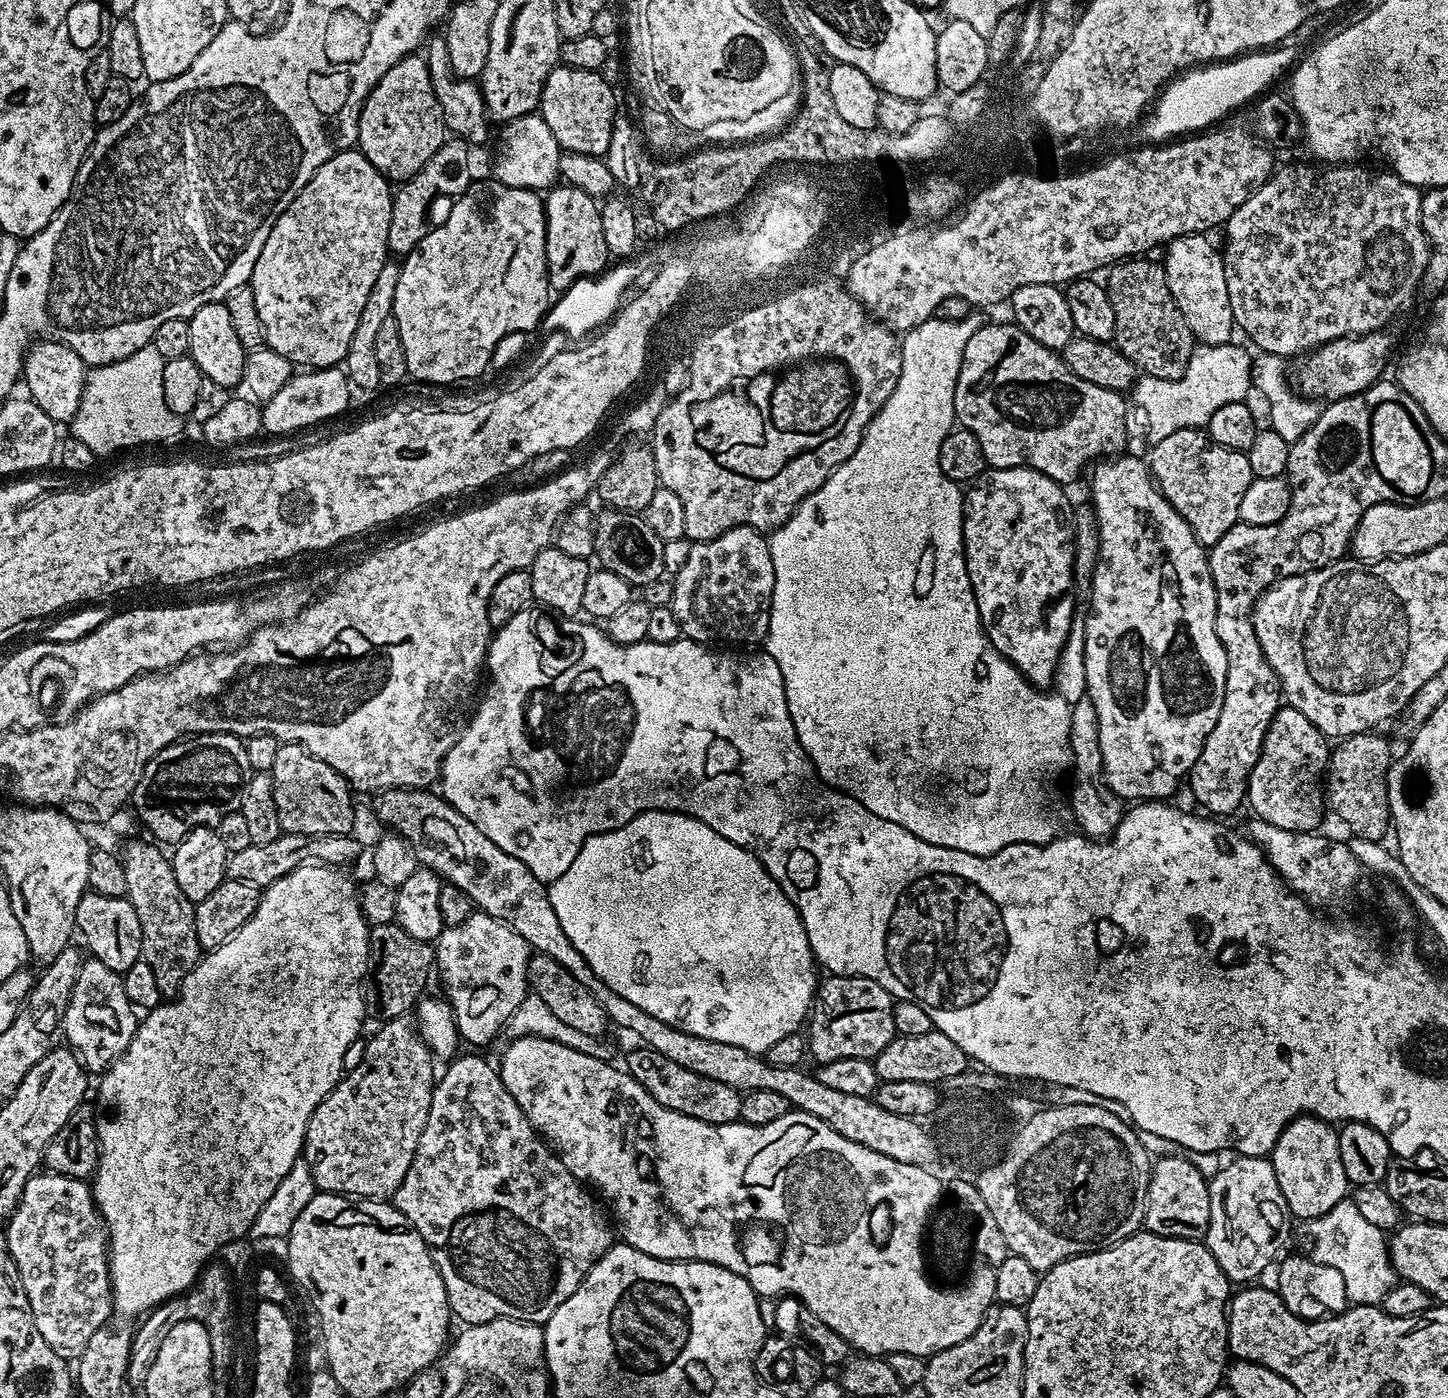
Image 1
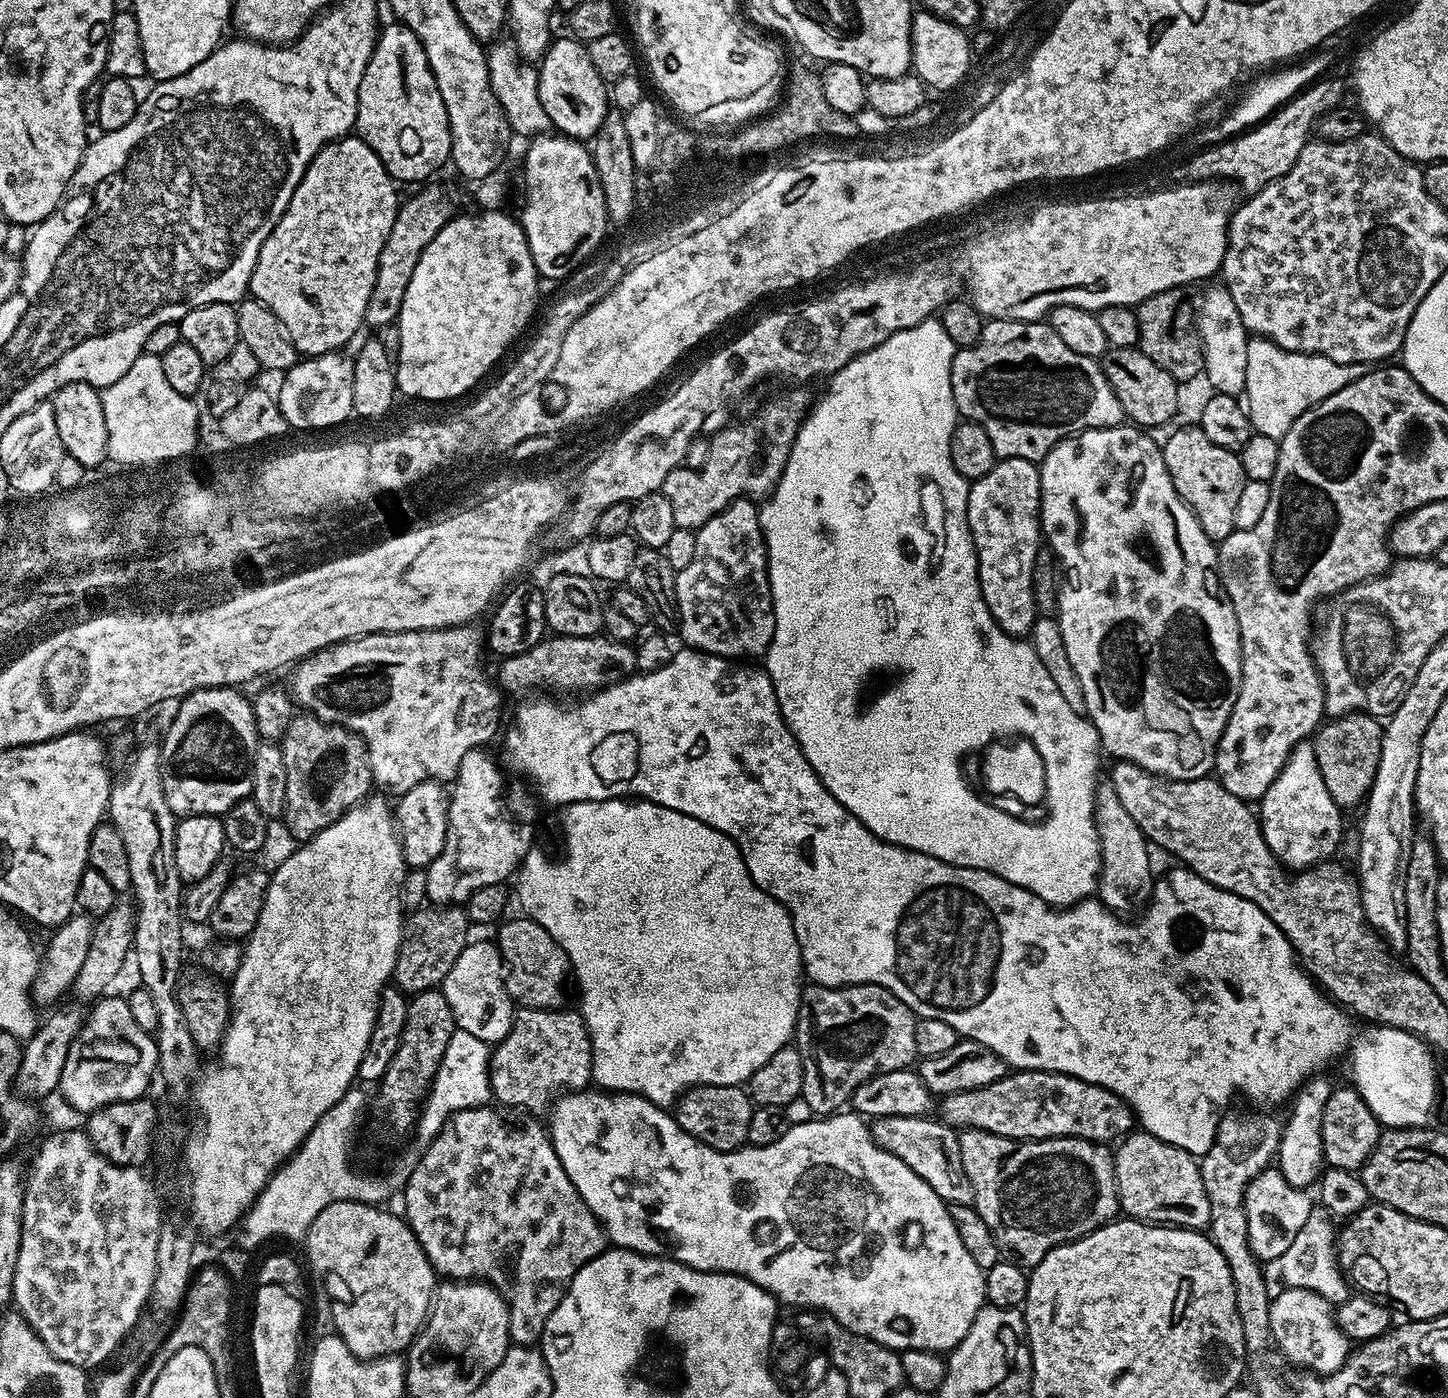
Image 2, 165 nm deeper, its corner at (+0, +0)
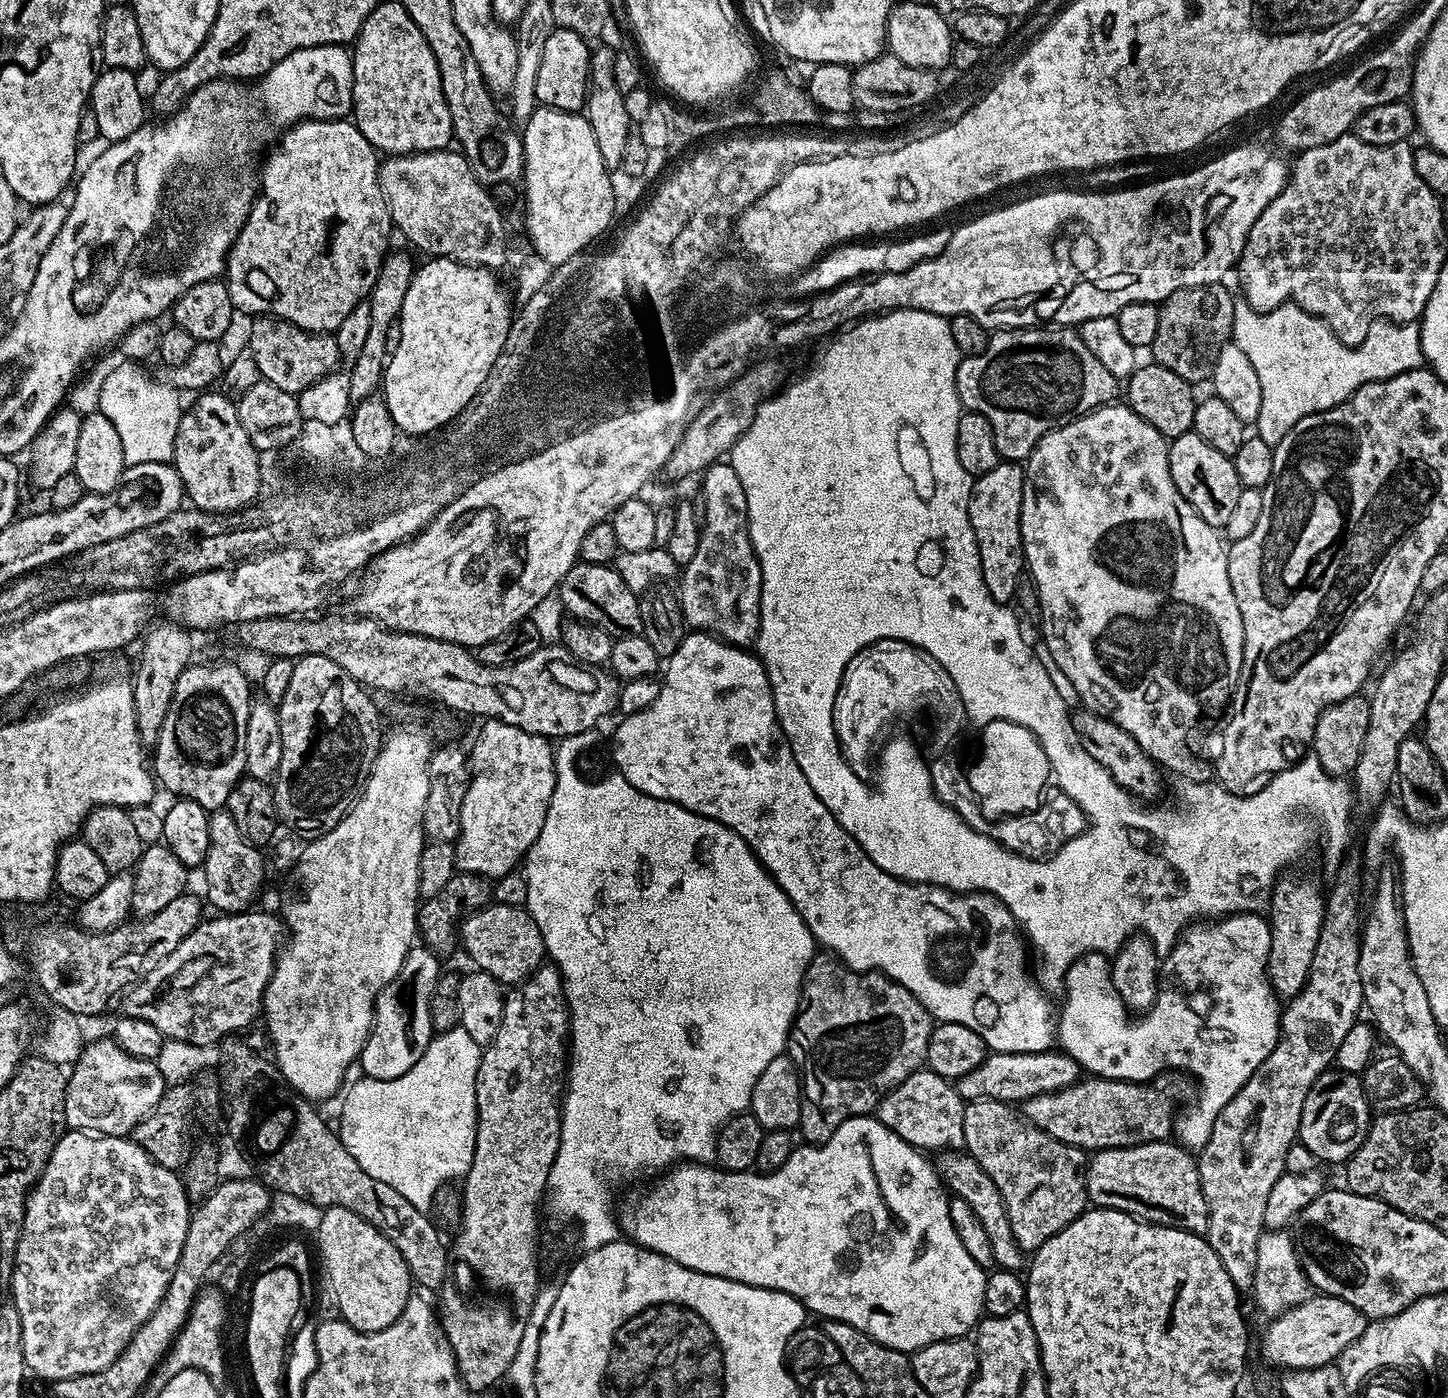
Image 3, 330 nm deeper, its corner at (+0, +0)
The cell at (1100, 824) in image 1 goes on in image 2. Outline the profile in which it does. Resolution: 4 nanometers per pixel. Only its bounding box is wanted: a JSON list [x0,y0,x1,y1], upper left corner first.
[1096,786,1154,918]

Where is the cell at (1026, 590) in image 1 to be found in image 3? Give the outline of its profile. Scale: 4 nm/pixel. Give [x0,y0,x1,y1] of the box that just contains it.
[970,462,1026,604]

